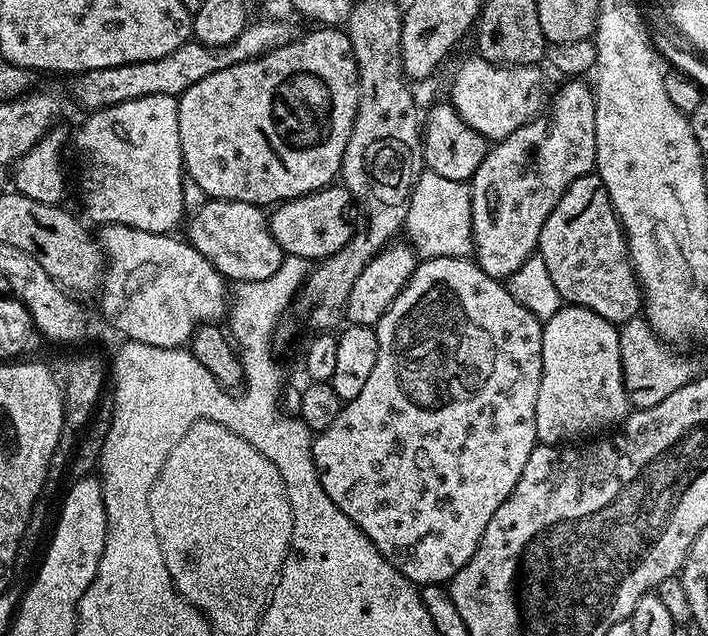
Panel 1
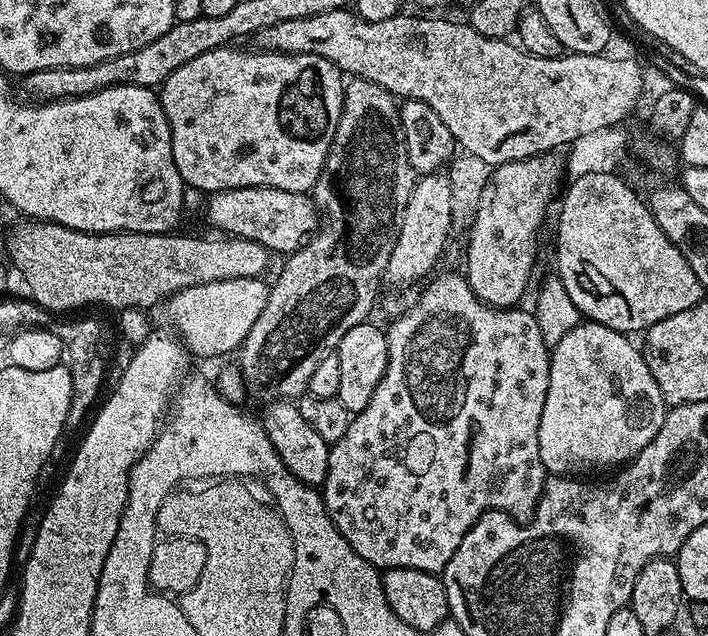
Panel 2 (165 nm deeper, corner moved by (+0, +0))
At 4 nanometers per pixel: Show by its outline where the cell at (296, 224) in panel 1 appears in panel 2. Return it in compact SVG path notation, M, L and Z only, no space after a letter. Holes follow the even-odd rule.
M235 188L225 192L214 192L207 197L208 220L217 228L217 233L227 234L238 240L253 240L269 253L284 252L291 254L297 252L306 242L316 235L322 224L322 213L316 206L316 201L311 195L290 190L274 190L273 188Z

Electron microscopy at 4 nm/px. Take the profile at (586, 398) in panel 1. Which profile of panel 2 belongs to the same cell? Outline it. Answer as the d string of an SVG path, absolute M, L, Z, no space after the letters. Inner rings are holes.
M583 321L570 330L570 334L562 337L562 342L551 345L550 348L550 386L546 390L546 406L542 406L542 422L538 422L538 454L542 458L542 466L545 473L554 476L570 476L573 478L584 478L589 474L604 474L607 468L611 470L619 469L621 466L629 464L636 455L662 430L662 422L666 405L662 398L662 390L658 390L658 382L654 382L654 374L650 374L650 366L646 366L643 351L631 344L629 337L623 332L612 330L609 327L602 326L600 323L592 321Z

